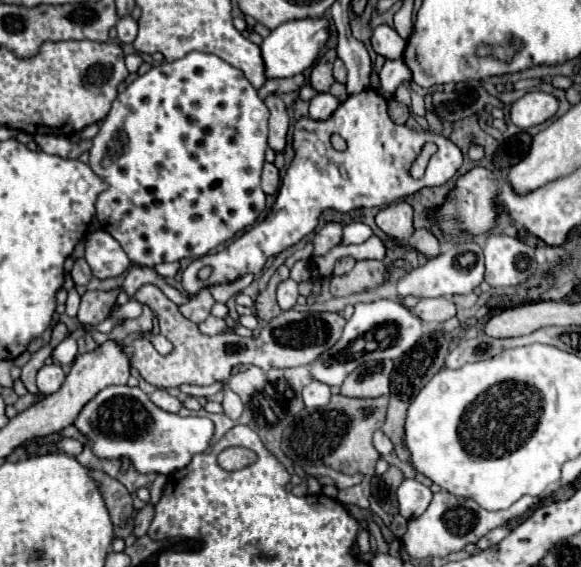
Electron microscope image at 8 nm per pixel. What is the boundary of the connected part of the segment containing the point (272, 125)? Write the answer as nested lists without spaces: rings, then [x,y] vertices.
[[[275,93],[265,99],[265,105],[271,111],[271,117],[269,117],[269,147],[275,153],[281,153],[285,149],[285,143],[287,143],[289,117],[287,117],[283,101]]]

